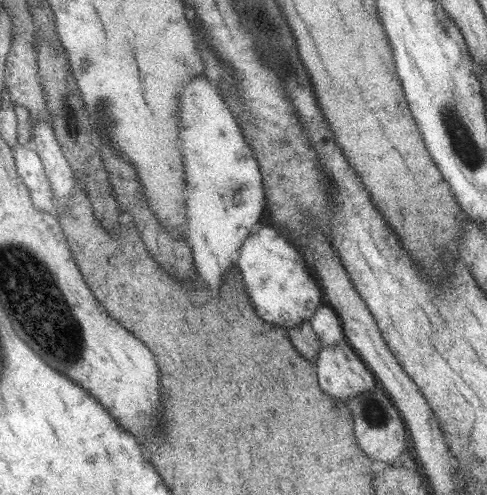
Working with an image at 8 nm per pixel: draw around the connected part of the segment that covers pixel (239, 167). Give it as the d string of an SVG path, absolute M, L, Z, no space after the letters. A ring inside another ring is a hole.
M205 75L190 82L181 96L179 131L185 162L187 195L186 241L193 250L199 278L218 292L223 276L234 265L234 252L259 226L266 208L260 165L232 110Z

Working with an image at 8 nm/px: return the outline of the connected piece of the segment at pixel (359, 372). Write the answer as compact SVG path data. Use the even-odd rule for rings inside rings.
M344 340L334 346L323 346L318 353L318 360L315 362L317 379L322 392L344 400L346 404L353 396L368 392L378 385L374 373L366 366L362 357Z

